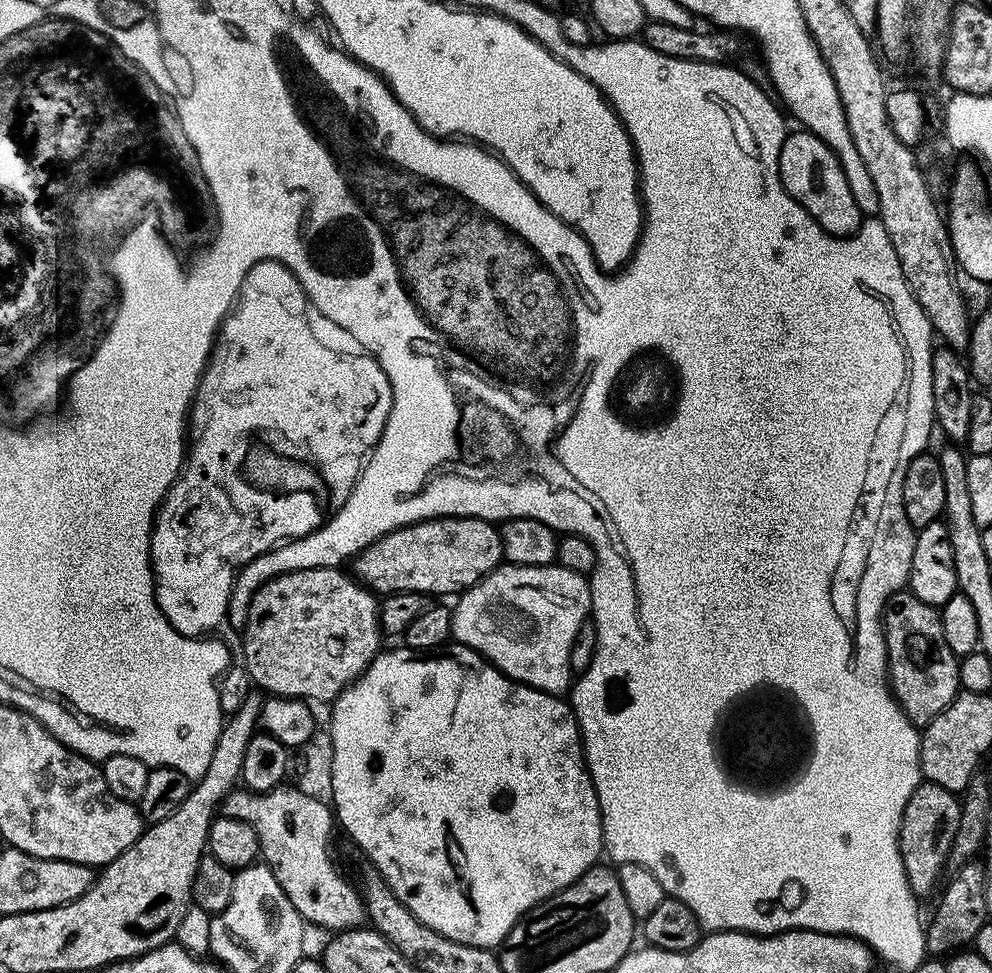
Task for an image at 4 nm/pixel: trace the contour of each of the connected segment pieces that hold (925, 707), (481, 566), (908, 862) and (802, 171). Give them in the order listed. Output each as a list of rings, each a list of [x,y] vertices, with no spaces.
[[[901,590],[888,599],[884,608],[884,641],[888,651],[888,683],[908,721],[917,726],[929,724],[961,691],[960,660],[946,646],[940,613],[922,602],[910,590]]]
[[[441,516],[438,520],[423,520],[408,524],[378,538],[366,550],[362,550],[351,561],[350,568],[357,580],[377,594],[393,592],[423,592],[429,598],[444,598],[466,591],[475,586],[483,576],[499,568],[504,560],[500,529],[493,521],[469,516]]]
[[[921,782],[914,790],[914,794],[910,794],[900,823],[900,853],[906,878],[910,882],[910,890],[917,898],[924,898],[932,891],[933,893],[937,891],[941,883],[940,875],[946,872],[954,834],[958,834],[959,821],[960,800],[957,793],[937,784]]]
[[[807,130],[789,131],[782,142],[782,150],[778,154],[778,170],[782,178],[782,186],[826,230],[830,236],[855,236],[862,223],[862,213],[858,202],[854,202],[854,194],[850,191],[850,182],[846,182],[846,174],[840,165],[840,159],[834,155],[832,148],[822,142],[822,138]]]

